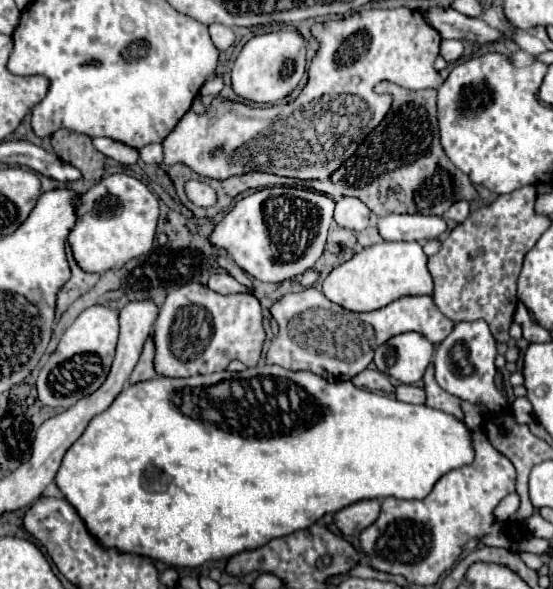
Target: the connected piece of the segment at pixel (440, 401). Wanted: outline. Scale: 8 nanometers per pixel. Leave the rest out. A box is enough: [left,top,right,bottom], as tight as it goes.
[424,365,462,419]

